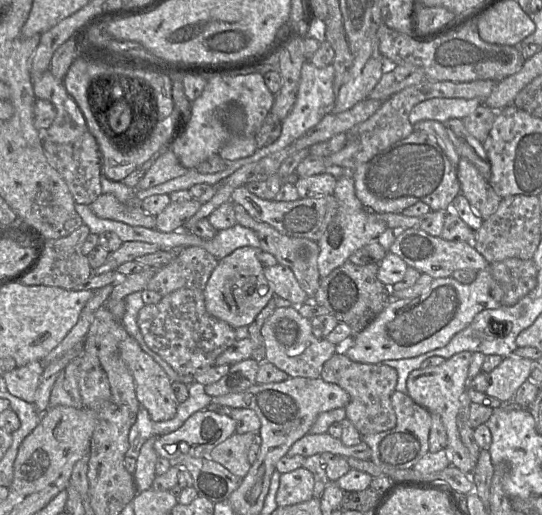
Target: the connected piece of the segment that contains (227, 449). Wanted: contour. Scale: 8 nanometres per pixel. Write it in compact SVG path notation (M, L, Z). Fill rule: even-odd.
M234 433L228 439L218 444L209 453L209 458L221 464L235 476L243 478L250 470L248 451L257 439L255 433Z

